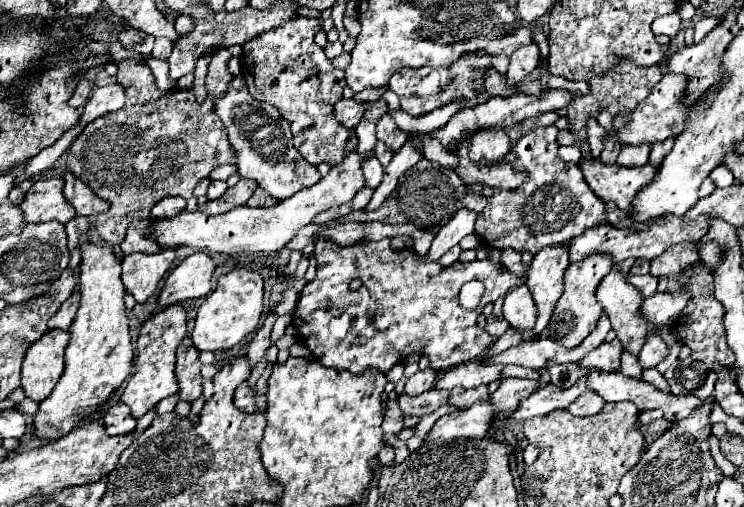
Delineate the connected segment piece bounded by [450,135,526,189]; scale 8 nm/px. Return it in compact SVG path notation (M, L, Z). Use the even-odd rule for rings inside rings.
M466 135L450 149L452 153L458 155L458 167L454 171L458 171L460 179L466 185L472 183L484 183L488 187L502 187L502 189L510 189L510 187L518 187L522 183L522 179L526 177L526 173L518 173L512 169L510 163L506 161L498 161L498 163L470 163L468 157L468 145L470 141L466 139Z

